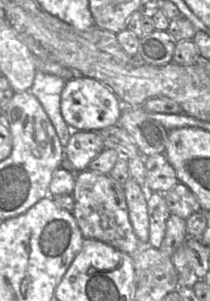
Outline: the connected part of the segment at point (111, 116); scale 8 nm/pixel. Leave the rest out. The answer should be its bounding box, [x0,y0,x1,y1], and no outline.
[61,75,124,131]

